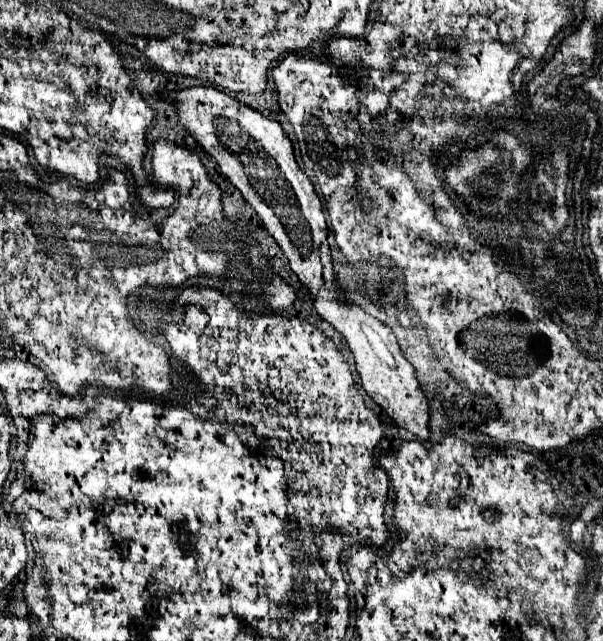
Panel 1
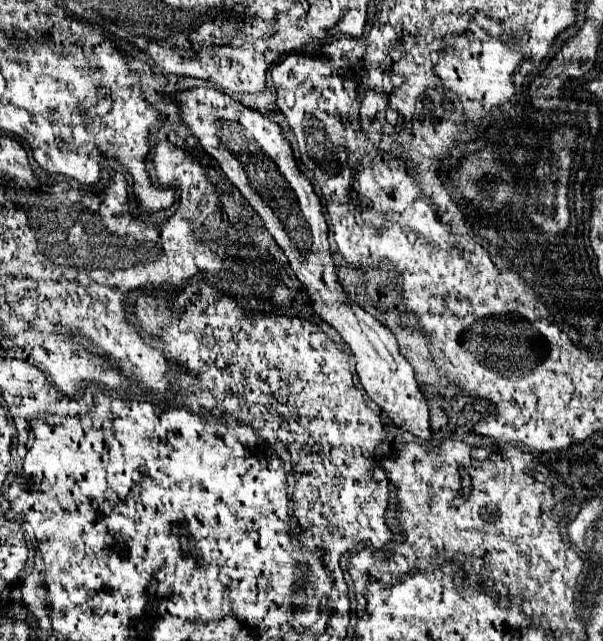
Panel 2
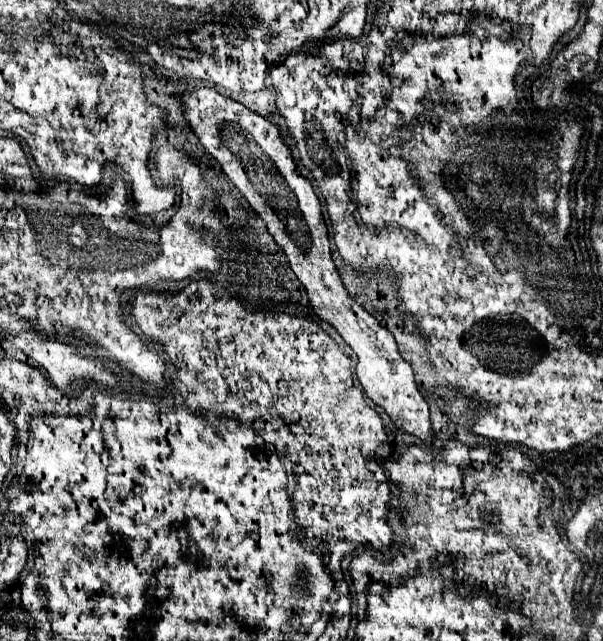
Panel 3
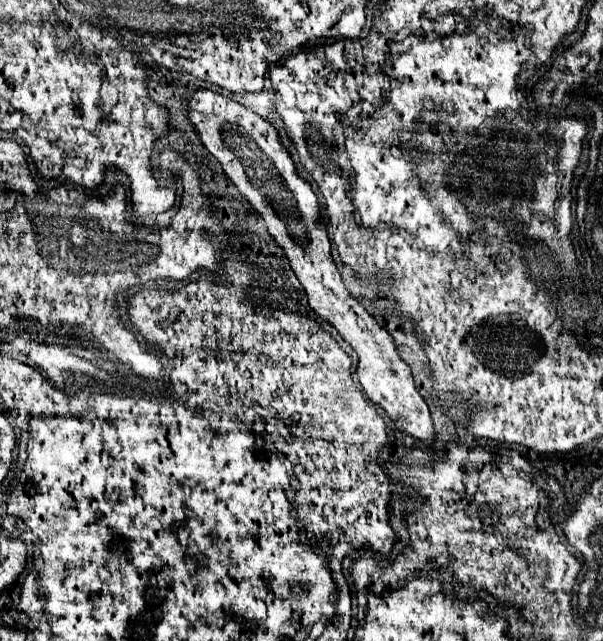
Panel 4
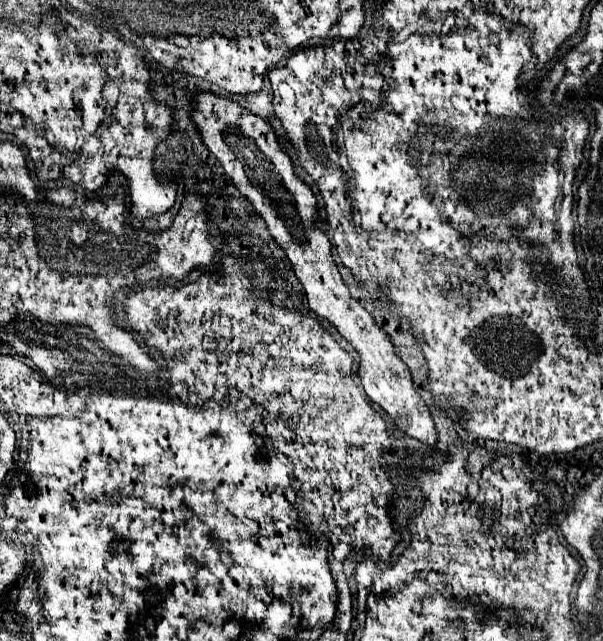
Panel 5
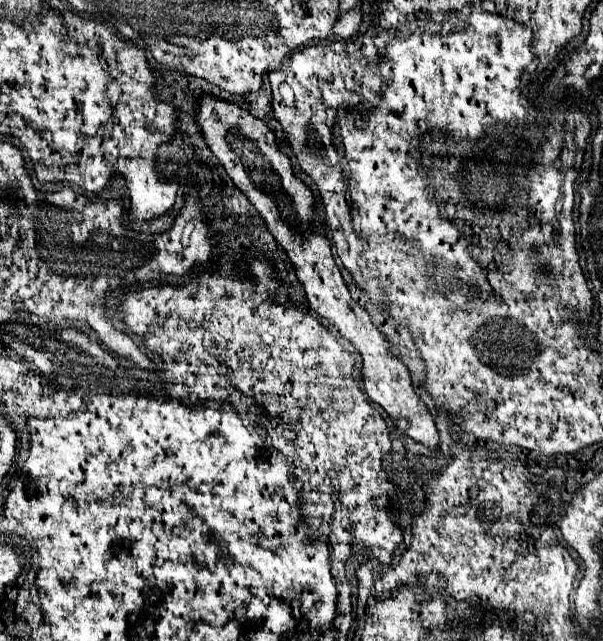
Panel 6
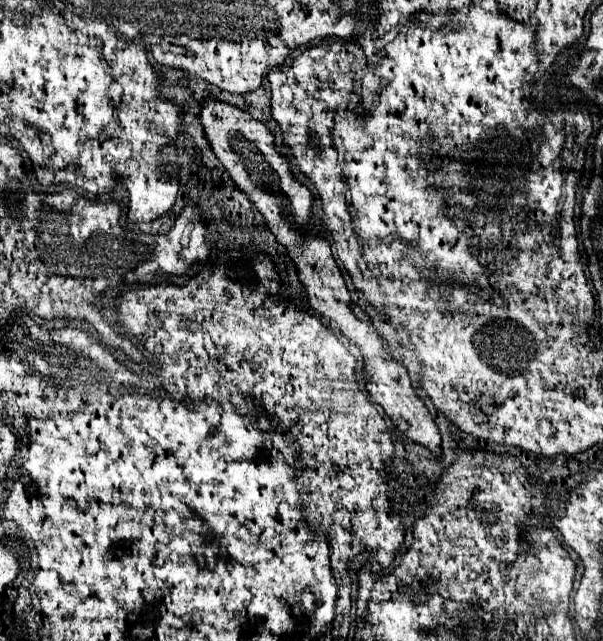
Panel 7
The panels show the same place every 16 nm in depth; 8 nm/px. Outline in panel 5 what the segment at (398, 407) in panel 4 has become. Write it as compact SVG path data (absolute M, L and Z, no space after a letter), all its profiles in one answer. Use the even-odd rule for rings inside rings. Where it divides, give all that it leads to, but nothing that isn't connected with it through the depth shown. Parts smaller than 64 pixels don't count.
M200 92L198 96L194 96L192 120L196 122L208 150L224 166L228 178L252 202L252 206L264 218L274 240L288 254L292 268L306 290L310 308L318 316L334 324L336 330L360 354L358 374L368 398L386 410L398 430L434 448L438 442L438 432L434 428L428 406L416 392L408 366L394 354L390 338L374 324L372 316L364 310L364 306L352 300L348 288L344 286L330 252L328 236L314 222L316 196L312 194L310 186L294 174L292 160L286 152L282 152L274 128L240 104L212 92Z

